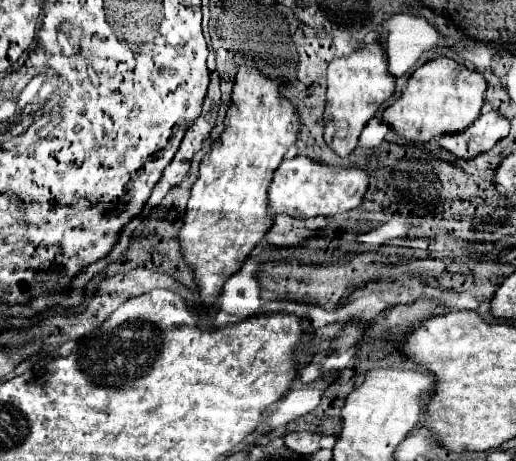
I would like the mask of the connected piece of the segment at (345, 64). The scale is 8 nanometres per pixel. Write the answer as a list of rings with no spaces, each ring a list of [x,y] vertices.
[[[379,42],[367,44],[351,56],[335,58],[327,68],[327,104],[323,112],[325,144],[337,154],[347,156],[355,150],[365,124],[375,116],[379,106],[393,96],[395,78],[387,72],[387,60]]]

